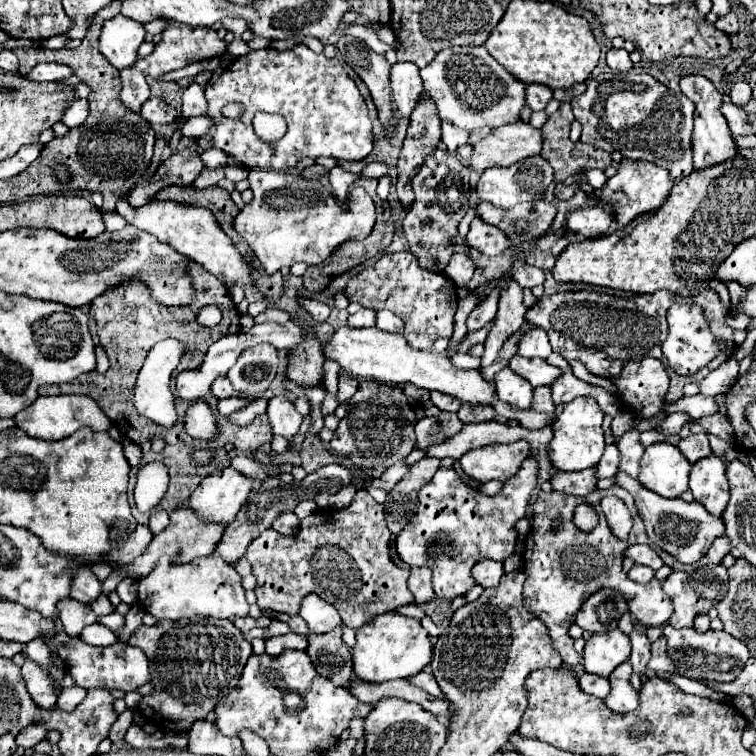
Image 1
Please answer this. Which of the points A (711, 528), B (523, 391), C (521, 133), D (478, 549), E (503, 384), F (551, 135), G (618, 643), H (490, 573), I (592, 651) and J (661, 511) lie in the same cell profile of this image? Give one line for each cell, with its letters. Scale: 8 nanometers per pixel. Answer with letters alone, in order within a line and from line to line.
A J
B E
C
D
F
G I
H

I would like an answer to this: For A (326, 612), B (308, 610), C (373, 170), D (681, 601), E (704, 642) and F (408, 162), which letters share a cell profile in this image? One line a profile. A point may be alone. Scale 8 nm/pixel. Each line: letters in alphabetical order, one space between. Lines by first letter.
A B
C
D
E
F

